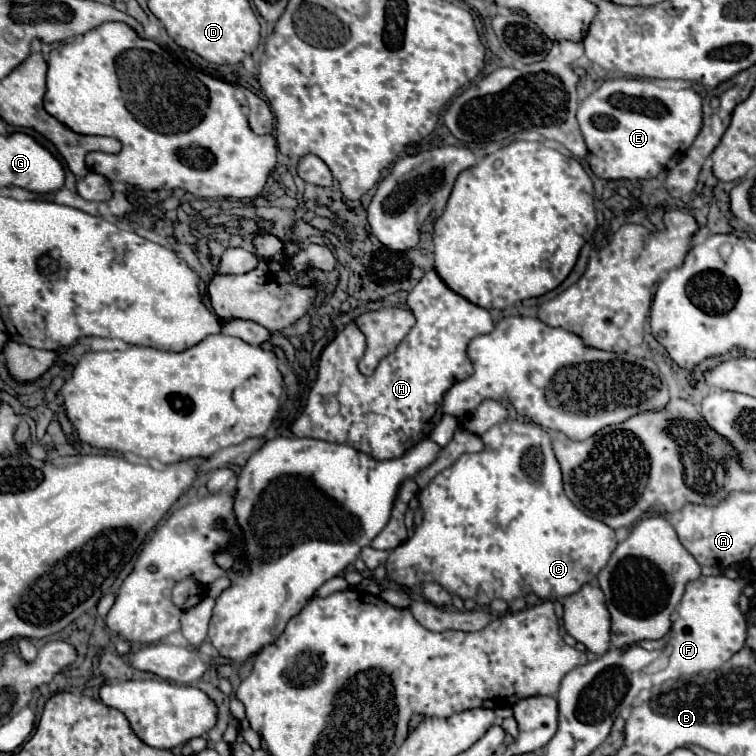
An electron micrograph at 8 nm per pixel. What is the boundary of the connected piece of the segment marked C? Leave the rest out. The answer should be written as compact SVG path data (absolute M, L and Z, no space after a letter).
M506 420L492 426L480 438L484 442L482 452L462 454L420 490L418 500L424 520L412 538L390 550L384 564L388 580L412 590L420 590L426 582L436 582L452 596L470 598L478 606L488 606L496 598L512 602L530 592L544 600L558 600L578 592L582 584L592 582L600 568L608 564L618 544L614 530L586 516L568 500L562 490L562 472L550 436L538 424Z

